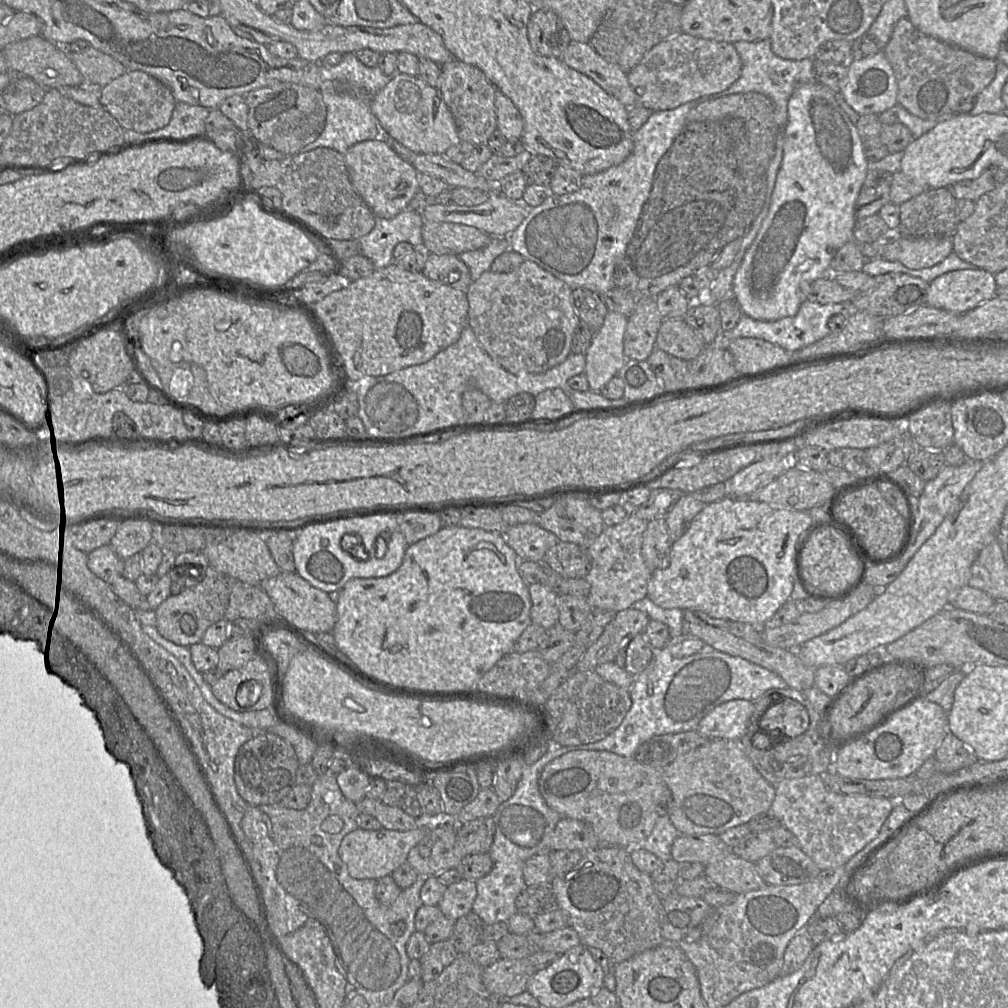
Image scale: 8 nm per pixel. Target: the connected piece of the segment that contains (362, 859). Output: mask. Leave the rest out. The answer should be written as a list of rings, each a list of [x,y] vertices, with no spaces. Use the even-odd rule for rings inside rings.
[[[422,821],[409,831],[389,830],[383,827],[379,830],[358,828],[343,838],[338,853],[352,878],[378,880],[391,875],[395,869],[406,863],[410,850],[428,833],[428,825],[429,822]]]

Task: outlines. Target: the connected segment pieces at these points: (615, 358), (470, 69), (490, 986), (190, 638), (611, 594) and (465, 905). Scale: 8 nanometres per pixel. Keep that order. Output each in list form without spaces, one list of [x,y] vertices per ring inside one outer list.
[[[608,311],[602,326],[595,330],[592,342],[585,352],[585,369],[589,389],[599,392],[626,361],[623,353],[623,338],[627,317]]]
[[[453,59],[440,66],[439,91],[449,108],[461,141],[475,146],[486,144],[497,129],[496,88],[477,67]]]
[[[499,958],[482,969],[482,981],[492,995],[508,999],[526,990],[527,982],[536,970],[528,958]]]
[[[209,567],[197,584],[185,587],[179,594],[168,597],[156,610],[156,627],[165,639],[179,646],[190,647],[201,643],[207,629],[224,619],[231,593],[231,579]]]
[[[633,511],[624,521],[613,526],[605,526],[596,540],[587,547],[590,555],[590,570],[585,580],[590,585],[586,599],[592,608],[622,611],[645,597],[651,576],[651,570],[646,565],[641,548],[642,536],[648,521],[638,518]]]
[[[460,879],[445,888],[438,903],[443,916],[457,920],[471,912],[476,897],[476,880]]]

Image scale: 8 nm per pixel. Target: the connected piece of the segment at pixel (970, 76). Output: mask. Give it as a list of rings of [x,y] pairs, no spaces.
[[[907,17],[901,18],[895,24],[883,52],[891,64],[897,80],[897,103],[922,119],[944,119],[953,115],[954,108],[960,101],[976,97],[991,83],[996,74],[996,59],[988,59],[927,36],[915,28]]]

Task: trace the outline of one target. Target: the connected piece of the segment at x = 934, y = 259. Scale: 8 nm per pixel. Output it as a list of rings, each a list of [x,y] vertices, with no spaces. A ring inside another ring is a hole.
[[[952,235],[942,237],[899,237],[898,261],[910,269],[924,269],[943,261],[952,251]]]

